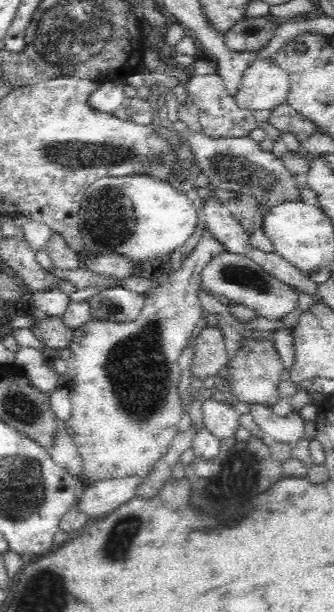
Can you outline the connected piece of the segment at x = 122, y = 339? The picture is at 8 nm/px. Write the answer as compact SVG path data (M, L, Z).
M204 233L192 254L177 271L156 274L159 287L144 293L146 304L134 320L92 318L75 328L69 346L71 357L66 360L66 379L61 388L71 400L73 413L71 420L63 427L82 457L83 476L86 479L112 479L130 472L146 472L167 452L178 431L178 422L183 417L184 407L177 389L182 374L178 358L194 337L194 328L201 317L202 307L196 294L199 277L206 265L220 253L220 244Z

